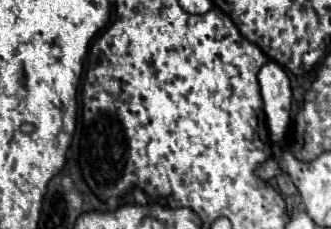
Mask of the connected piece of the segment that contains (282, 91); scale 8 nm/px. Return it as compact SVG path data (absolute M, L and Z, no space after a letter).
M270 60L258 72L260 94L264 100L264 112L272 144L279 144L288 134L291 124L292 87L284 68Z

